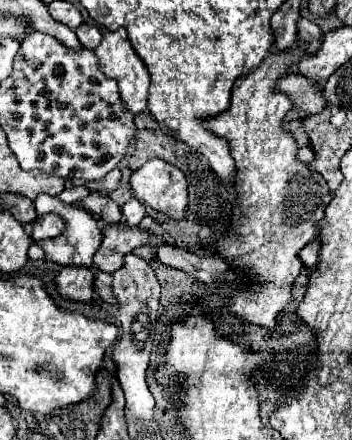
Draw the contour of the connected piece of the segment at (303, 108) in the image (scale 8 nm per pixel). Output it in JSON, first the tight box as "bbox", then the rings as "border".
{"bbox":[275,73,323,123],"border":[[[291,73],[279,79],[275,85],[275,91],[285,93],[293,101],[293,109],[285,115],[285,123],[293,119],[305,119],[309,115],[319,113],[319,109],[323,109],[321,91],[317,91],[317,87],[311,85],[311,81],[307,81],[307,77],[303,75]]]}

